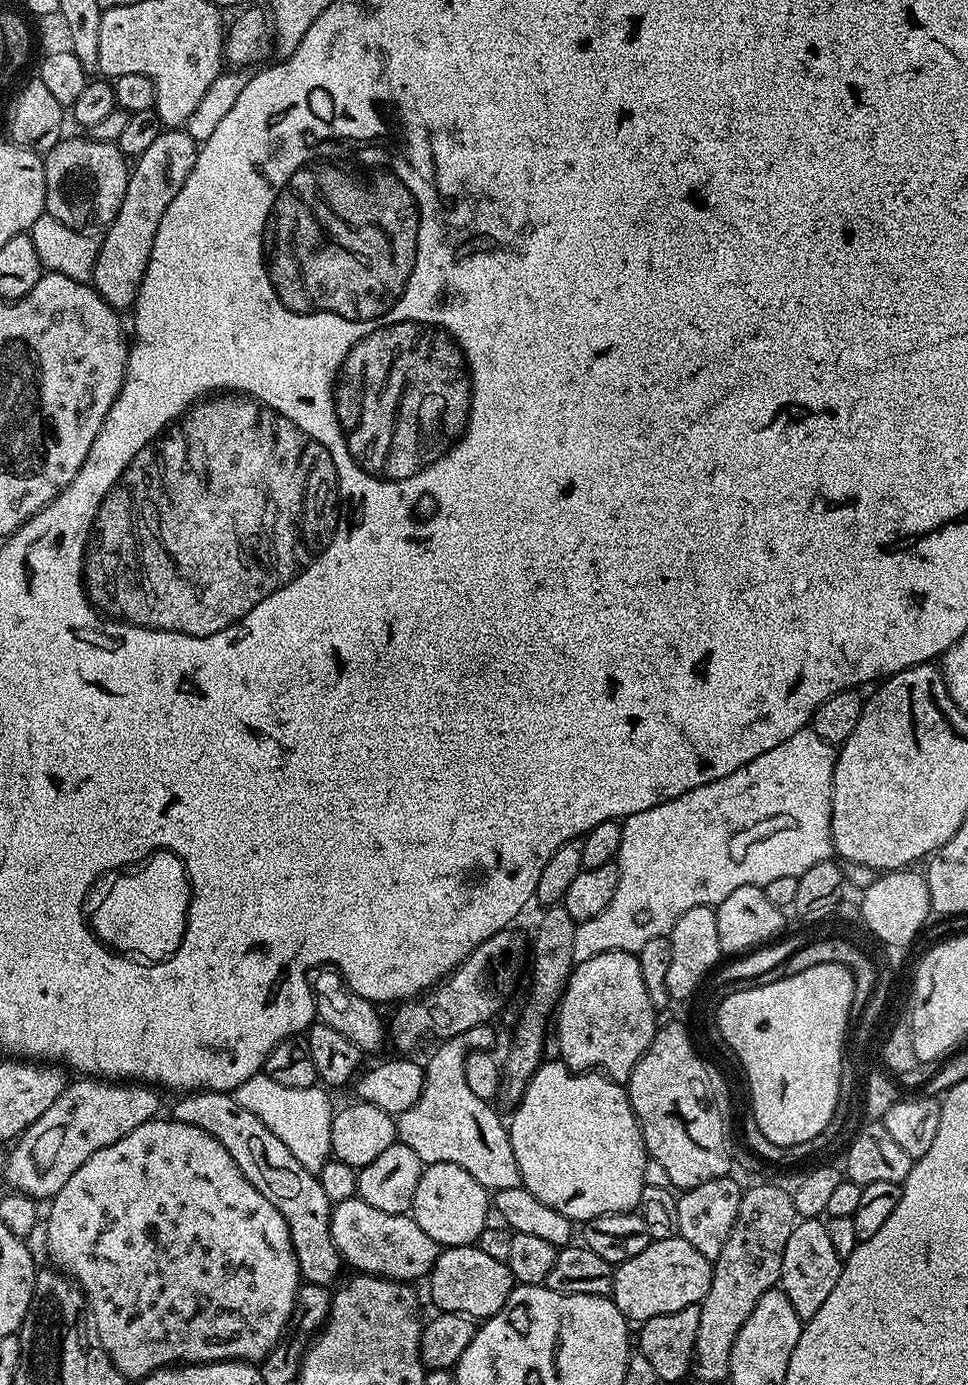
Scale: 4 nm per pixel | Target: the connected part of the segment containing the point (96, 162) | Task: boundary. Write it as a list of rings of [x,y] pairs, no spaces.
[[[82,135],[73,140],[61,138],[43,157],[46,174],[44,211],[77,230],[103,229],[112,223],[122,206],[122,198],[126,198],[130,160],[116,142],[96,141]]]

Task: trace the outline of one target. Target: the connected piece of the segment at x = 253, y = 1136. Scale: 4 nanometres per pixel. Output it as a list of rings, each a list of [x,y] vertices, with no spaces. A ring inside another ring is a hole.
[[[197,1090],[181,1095],[177,1100],[180,1101],[173,1106],[171,1119],[198,1126],[222,1142],[230,1158],[238,1162],[238,1170],[242,1170],[250,1186],[254,1186],[254,1190],[258,1190],[258,1194],[262,1194],[262,1198],[266,1198],[266,1202],[270,1202],[270,1206],[274,1206],[274,1210],[286,1218],[301,1277],[310,1284],[335,1285],[342,1261],[334,1246],[334,1238],[330,1238],[330,1218],[334,1205],[326,1198],[319,1175],[298,1162],[277,1135],[272,1134],[250,1110],[238,1104],[235,1095]]]

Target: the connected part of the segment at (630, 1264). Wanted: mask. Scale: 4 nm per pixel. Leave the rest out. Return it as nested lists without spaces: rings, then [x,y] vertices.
[[[682,1237],[653,1240],[642,1254],[615,1265],[610,1299],[630,1322],[643,1322],[662,1314],[674,1314],[691,1304],[699,1305],[710,1290],[713,1261],[706,1259]]]

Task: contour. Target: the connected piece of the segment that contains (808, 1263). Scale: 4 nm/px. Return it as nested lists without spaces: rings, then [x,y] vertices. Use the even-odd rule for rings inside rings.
[[[820,1218],[801,1219],[786,1242],[778,1287],[790,1298],[790,1306],[794,1306],[794,1314],[798,1314],[802,1322],[814,1318],[814,1314],[822,1310],[826,1298],[830,1298],[830,1290],[838,1286],[841,1267],[842,1257],[830,1242],[827,1223]]]

